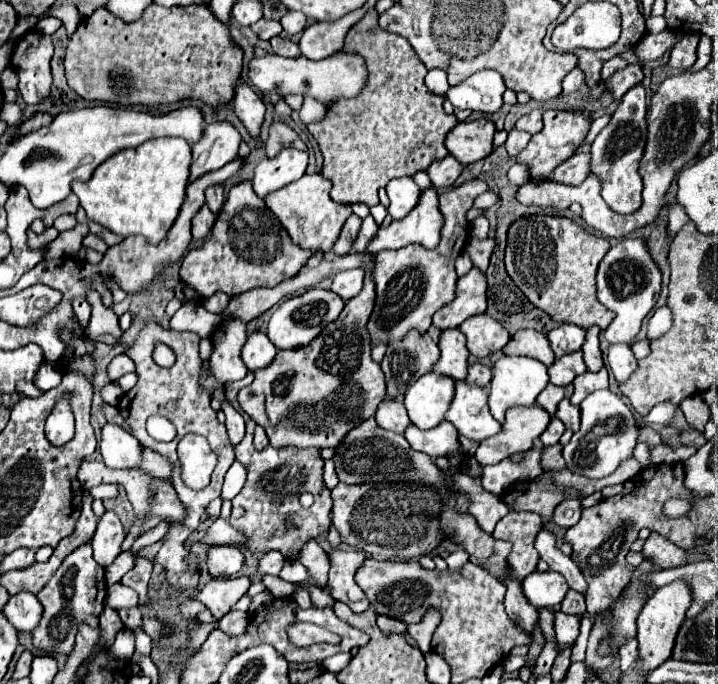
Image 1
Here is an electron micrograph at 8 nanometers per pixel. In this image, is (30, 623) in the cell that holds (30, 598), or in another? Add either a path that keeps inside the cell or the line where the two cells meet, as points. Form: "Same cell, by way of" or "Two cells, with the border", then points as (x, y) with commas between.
Same cell, by way of (31, 616)

